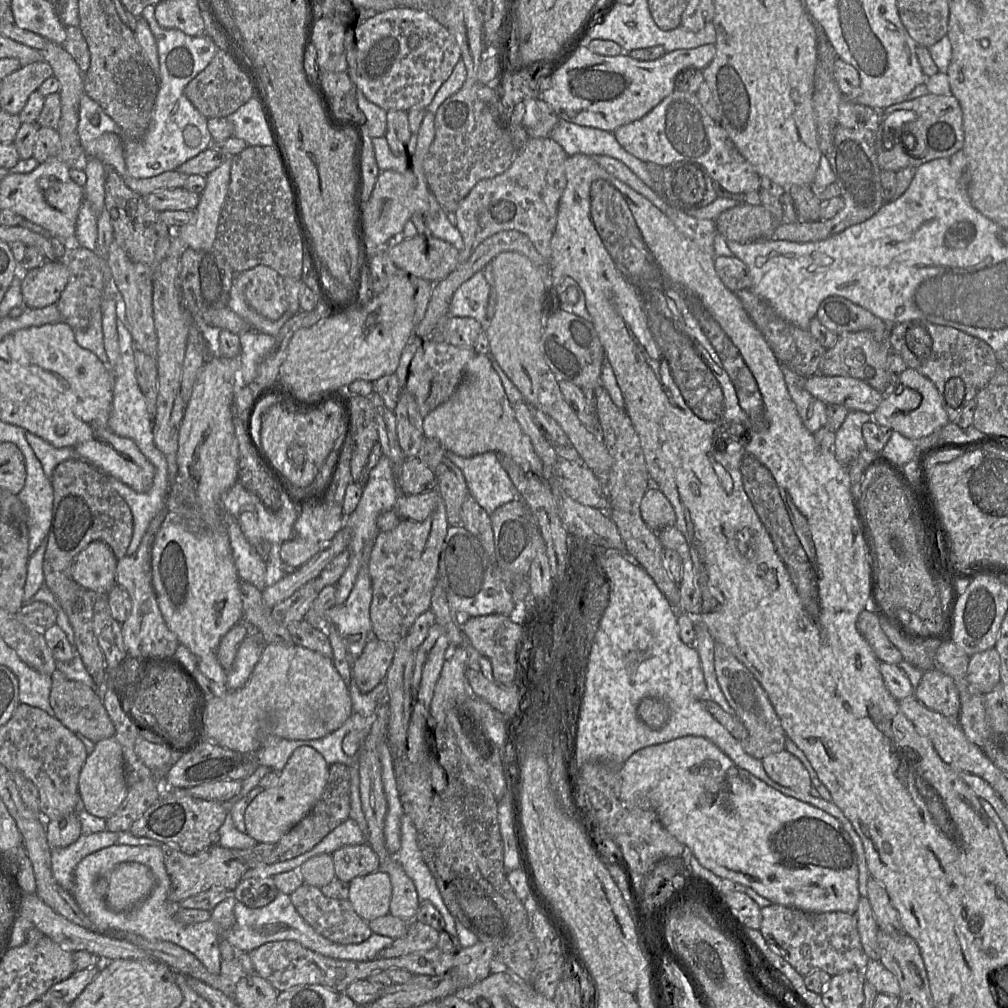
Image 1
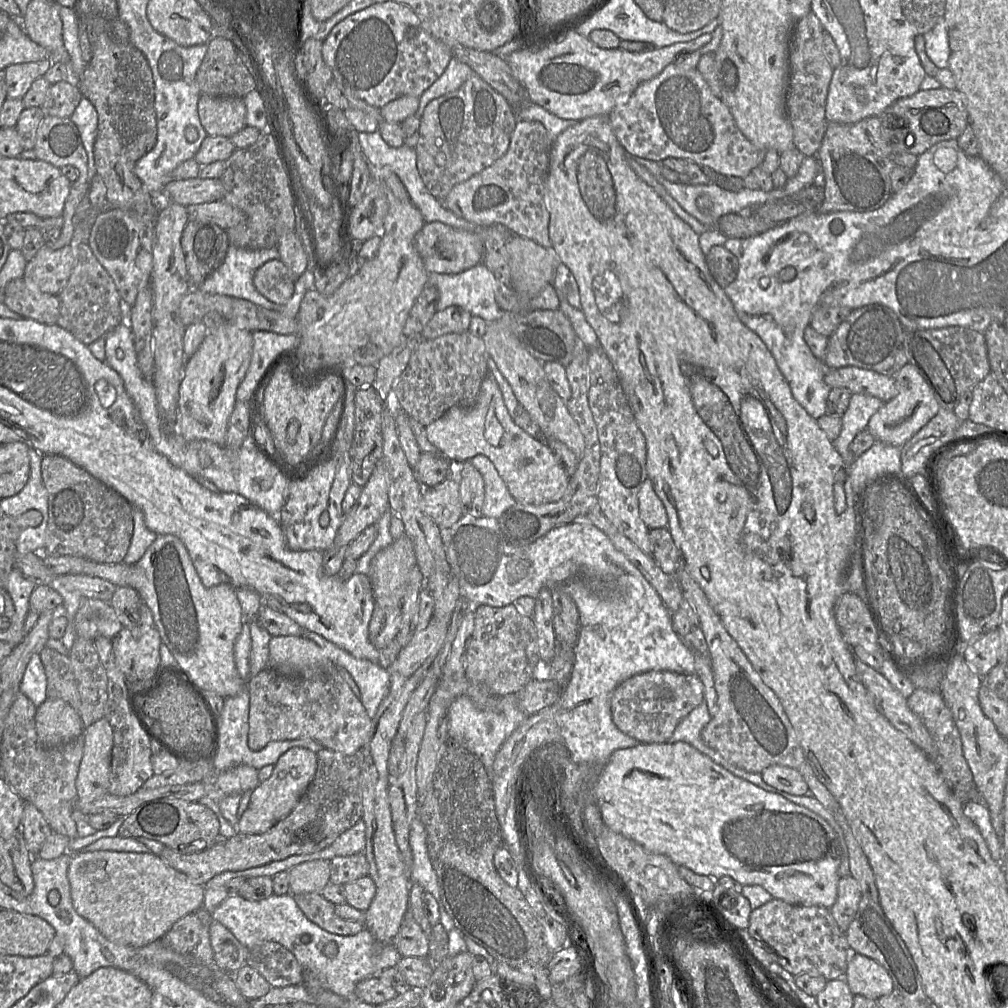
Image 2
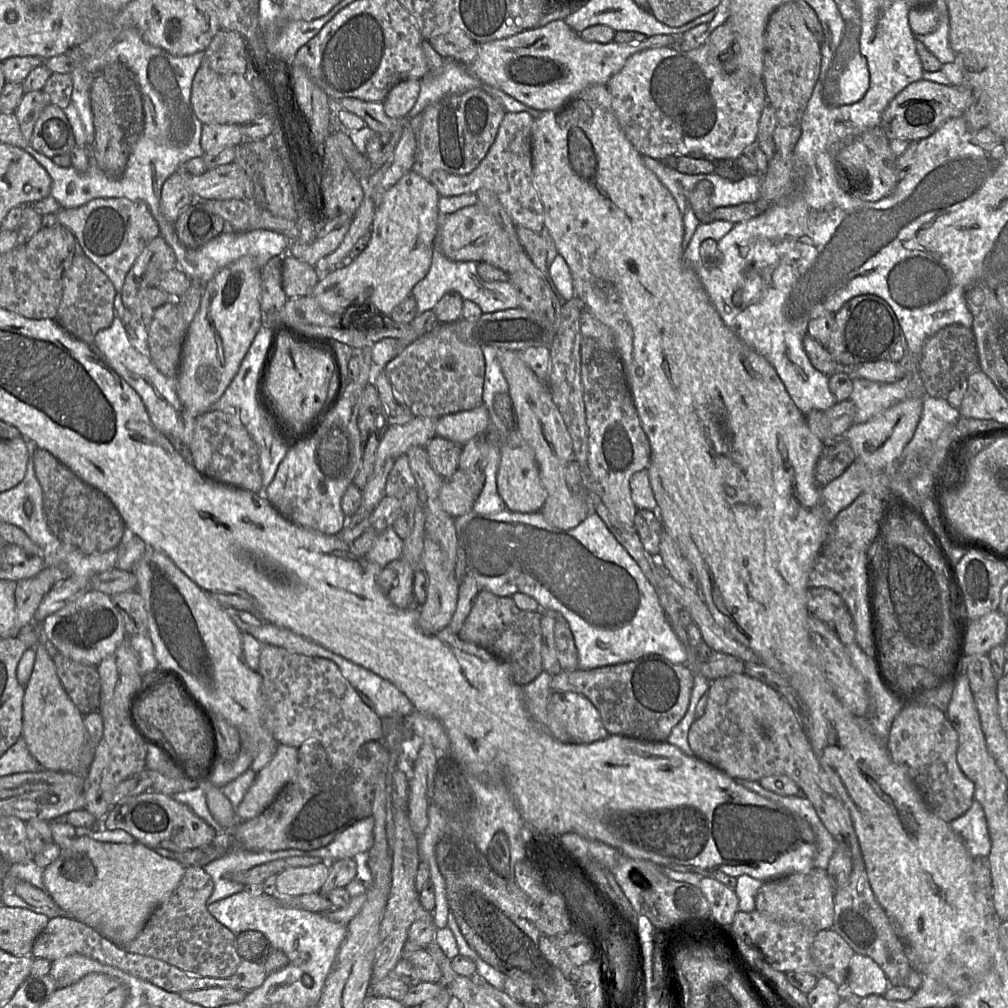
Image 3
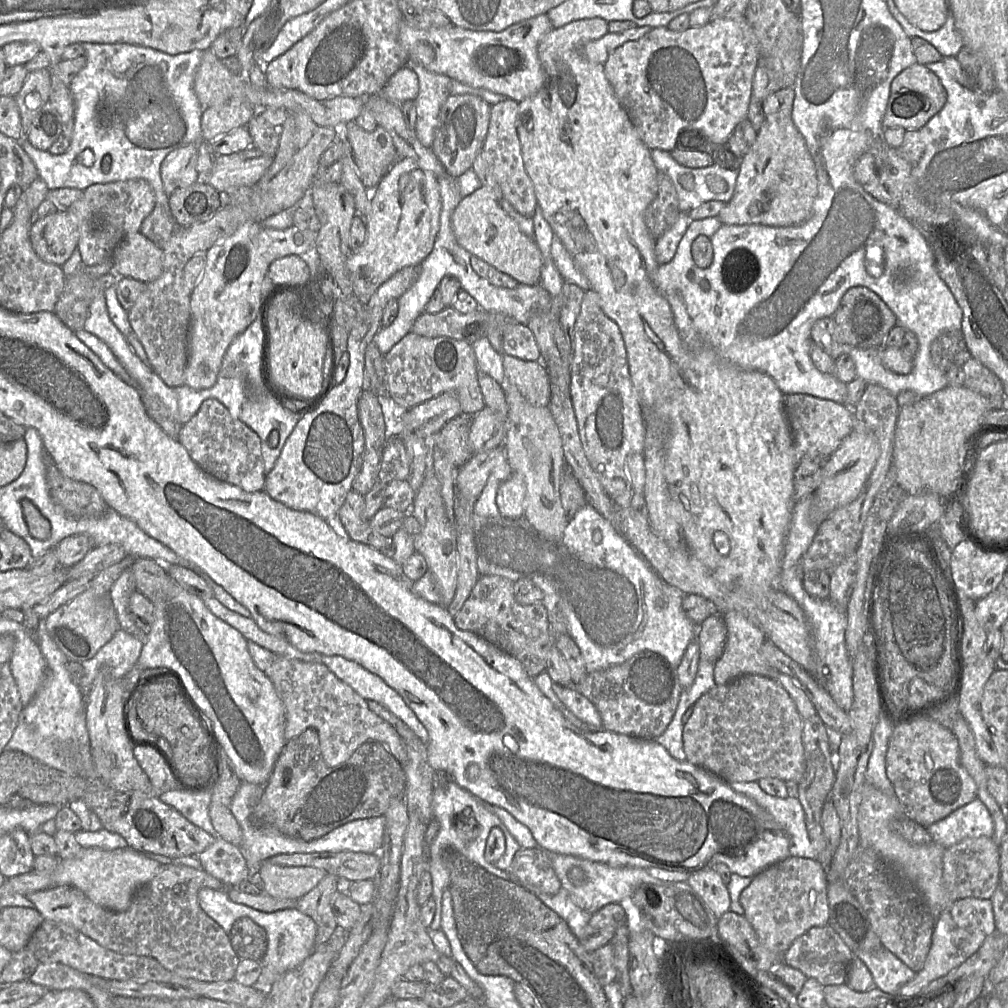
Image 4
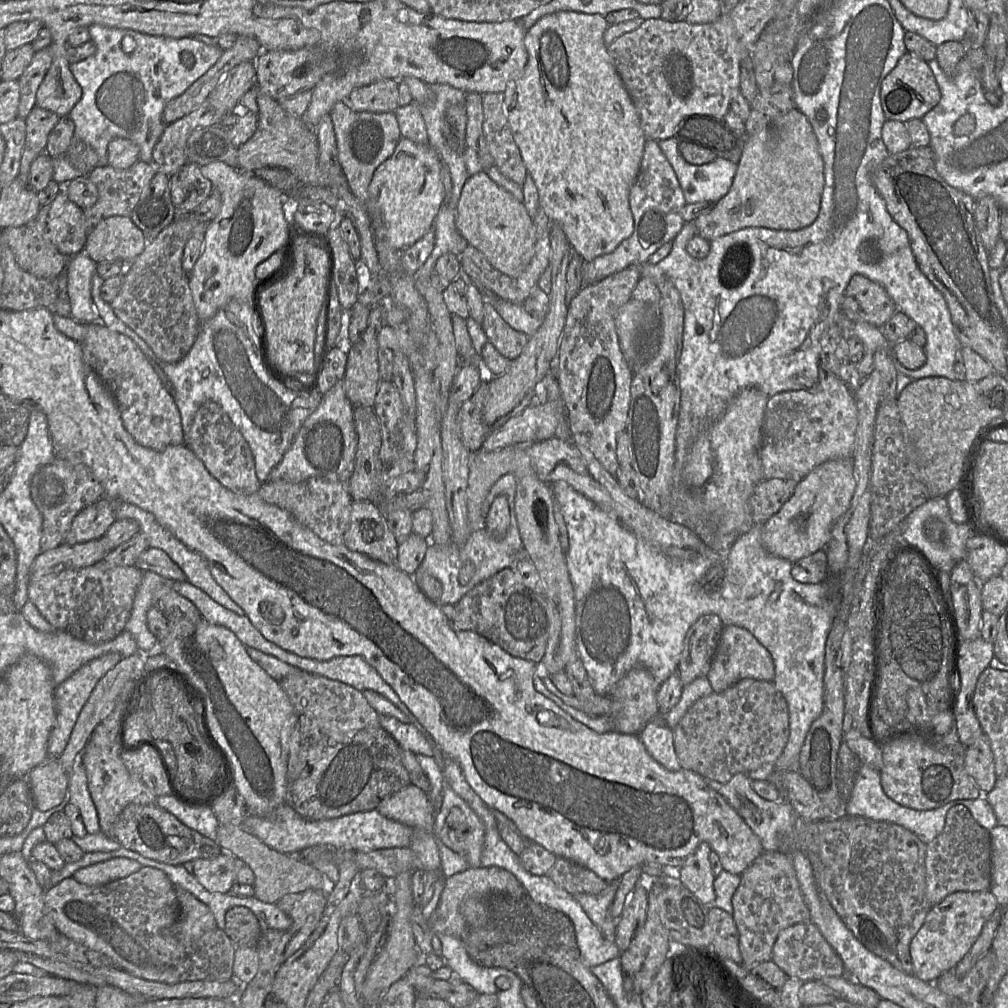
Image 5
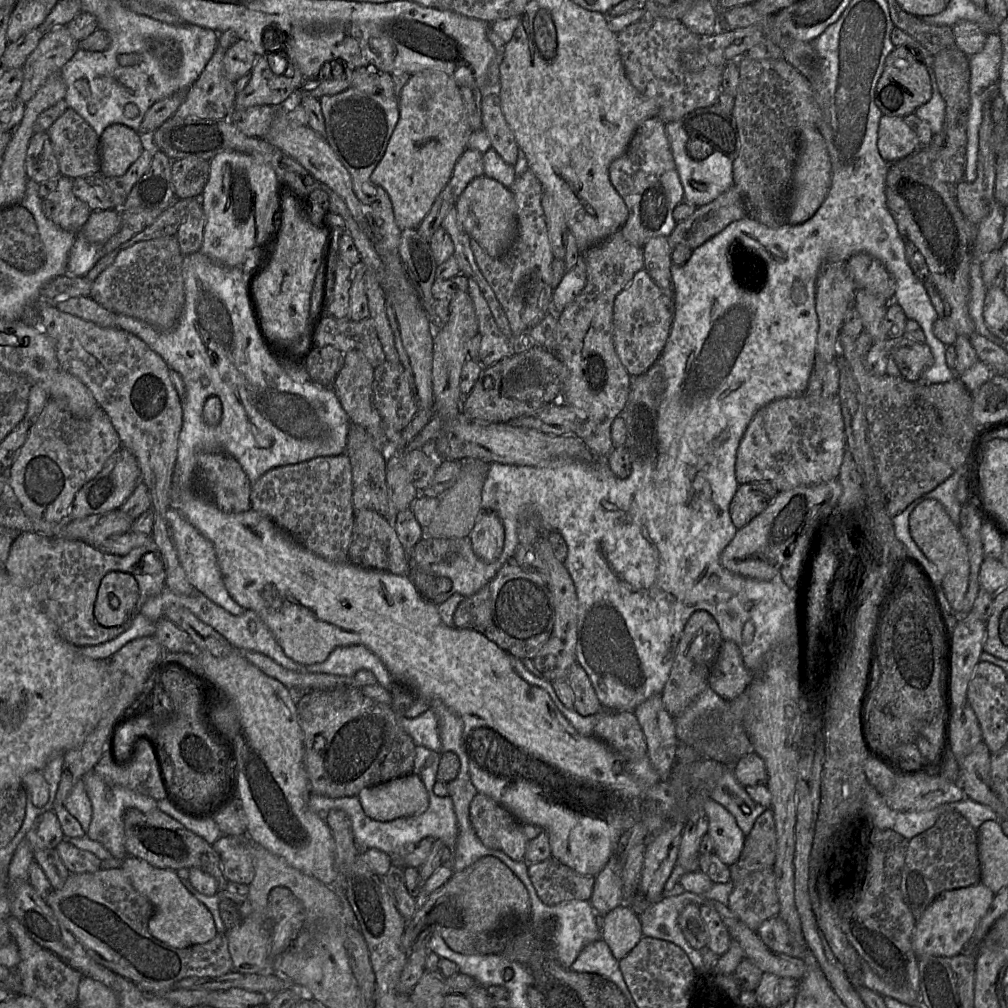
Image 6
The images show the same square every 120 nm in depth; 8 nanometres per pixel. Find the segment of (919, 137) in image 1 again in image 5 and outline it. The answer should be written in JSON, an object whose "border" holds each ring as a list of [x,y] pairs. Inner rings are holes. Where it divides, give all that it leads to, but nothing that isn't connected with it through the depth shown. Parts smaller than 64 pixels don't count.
{"border":[[[909,51],[899,59],[881,84],[880,100],[887,120],[906,123],[910,119],[922,119],[939,103],[940,99],[940,89],[928,62]]]}

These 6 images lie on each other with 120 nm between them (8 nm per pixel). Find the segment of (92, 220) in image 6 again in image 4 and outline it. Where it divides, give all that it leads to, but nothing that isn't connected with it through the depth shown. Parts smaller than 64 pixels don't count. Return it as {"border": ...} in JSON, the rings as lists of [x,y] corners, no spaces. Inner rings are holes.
{"border":[[[141,232],[126,235],[112,256],[112,271],[119,277],[130,277],[150,283],[163,271],[163,252]]]}

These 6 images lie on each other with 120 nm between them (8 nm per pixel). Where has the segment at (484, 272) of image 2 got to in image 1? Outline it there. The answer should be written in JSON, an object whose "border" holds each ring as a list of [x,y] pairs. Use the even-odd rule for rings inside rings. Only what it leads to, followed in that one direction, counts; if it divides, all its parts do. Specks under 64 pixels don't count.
{"border":[[[479,271],[455,291],[448,308],[448,317],[474,318],[486,331],[491,321],[486,318],[489,294],[490,285],[483,271]]]}

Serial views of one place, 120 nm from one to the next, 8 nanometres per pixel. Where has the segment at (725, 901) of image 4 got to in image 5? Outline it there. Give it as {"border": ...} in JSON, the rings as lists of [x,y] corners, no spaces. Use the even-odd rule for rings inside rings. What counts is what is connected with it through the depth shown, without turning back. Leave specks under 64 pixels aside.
{"border":[[[702,842],[680,866],[680,880],[683,885],[708,908],[716,907],[714,905],[716,895],[713,886],[715,875],[710,866],[710,851],[709,844]]]}

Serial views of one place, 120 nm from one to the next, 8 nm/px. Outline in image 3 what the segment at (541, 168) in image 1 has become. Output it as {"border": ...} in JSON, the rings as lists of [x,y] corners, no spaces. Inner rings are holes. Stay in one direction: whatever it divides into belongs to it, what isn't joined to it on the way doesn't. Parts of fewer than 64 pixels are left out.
{"border":[[[506,112],[493,145],[478,167],[467,175],[454,175],[442,170],[434,171],[429,181],[440,196],[458,196],[476,193],[485,188],[497,195],[515,226],[523,226],[536,233],[544,227],[544,207],[534,184],[532,171],[532,127],[534,117],[528,112]]]}

